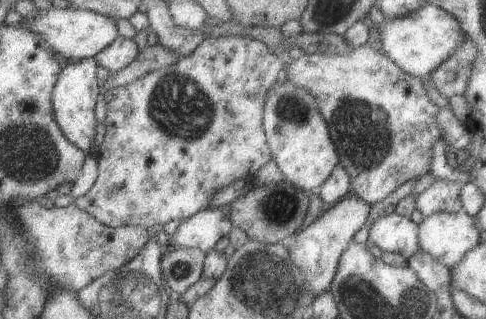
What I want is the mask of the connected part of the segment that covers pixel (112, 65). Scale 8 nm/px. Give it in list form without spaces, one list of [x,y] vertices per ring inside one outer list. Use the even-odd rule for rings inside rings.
[[[119,36],[110,46],[99,52],[95,57],[99,65],[107,69],[110,73],[118,72],[130,66],[140,54],[138,44],[134,39]]]

